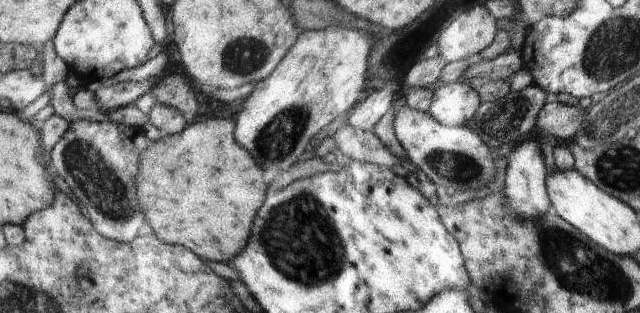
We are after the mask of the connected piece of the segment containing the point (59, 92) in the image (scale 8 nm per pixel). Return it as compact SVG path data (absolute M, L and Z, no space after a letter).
M66 79L58 81L52 85L49 91L51 98L48 105L51 105L57 115L67 119L69 122L77 120L93 120L94 122L109 122L110 117L105 111L99 108L92 110L80 110L74 106L72 96L69 91L71 87L67 84Z

